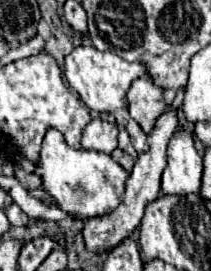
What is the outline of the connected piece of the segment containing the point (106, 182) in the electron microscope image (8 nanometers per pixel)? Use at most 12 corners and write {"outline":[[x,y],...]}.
{"outline":[[47,132],[35,172],[67,214],[113,212],[129,172]]}

